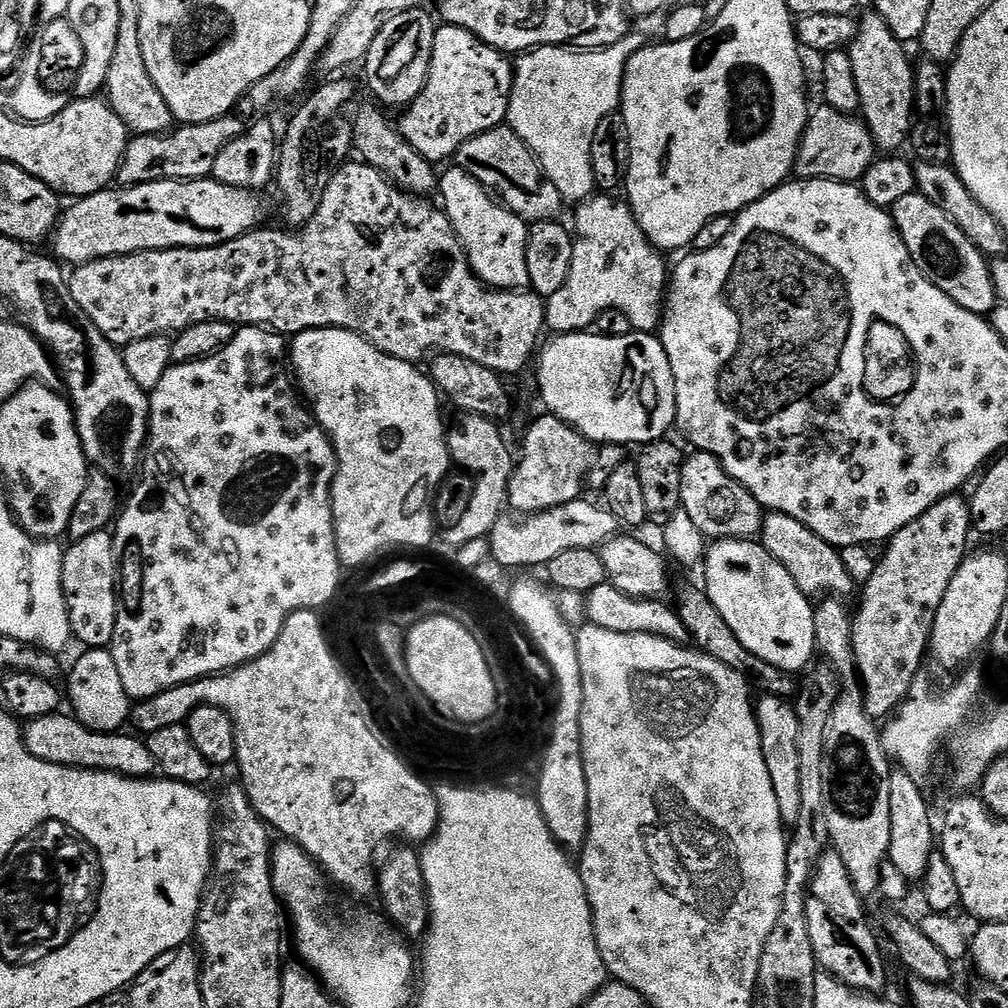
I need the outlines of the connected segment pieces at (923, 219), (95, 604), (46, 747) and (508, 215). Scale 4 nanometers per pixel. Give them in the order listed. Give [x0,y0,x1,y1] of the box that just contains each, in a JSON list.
[[890,191,998,317],[62,530,120,649],[23,711,157,778],[438,166,530,290]]

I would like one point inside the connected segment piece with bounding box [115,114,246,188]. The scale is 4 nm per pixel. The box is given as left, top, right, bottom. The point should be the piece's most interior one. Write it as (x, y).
(188, 153)

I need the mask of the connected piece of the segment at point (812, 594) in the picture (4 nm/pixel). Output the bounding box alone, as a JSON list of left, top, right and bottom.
[758,512,858,598]

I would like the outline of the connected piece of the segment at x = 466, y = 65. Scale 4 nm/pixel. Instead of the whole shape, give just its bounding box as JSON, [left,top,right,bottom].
[398,24,513,162]

